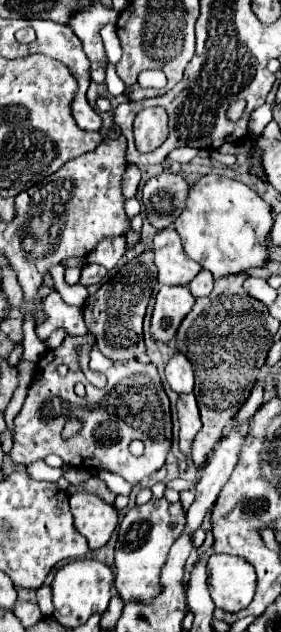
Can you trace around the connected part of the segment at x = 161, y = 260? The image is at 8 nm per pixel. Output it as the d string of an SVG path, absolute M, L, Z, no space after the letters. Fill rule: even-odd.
M172 226L168 230L156 232L154 254L160 284L188 286L192 278L200 272L200 266L184 254L180 236Z

